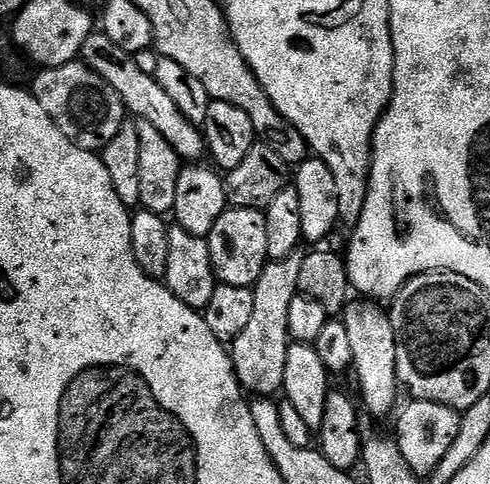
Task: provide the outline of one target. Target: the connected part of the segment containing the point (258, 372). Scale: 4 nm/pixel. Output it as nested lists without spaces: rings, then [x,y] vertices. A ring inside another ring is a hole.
[[[298,256],[285,258],[282,262],[267,261],[266,267],[262,269],[262,275],[252,287],[254,291],[252,320],[248,320],[248,328],[244,328],[244,332],[240,332],[240,336],[232,343],[234,375],[238,377],[238,383],[242,385],[247,395],[270,398],[274,393],[277,395],[284,384],[284,366],[288,364],[288,352],[292,345],[288,332],[288,308],[292,308],[292,300],[299,297],[298,281],[301,267],[302,258]]]

